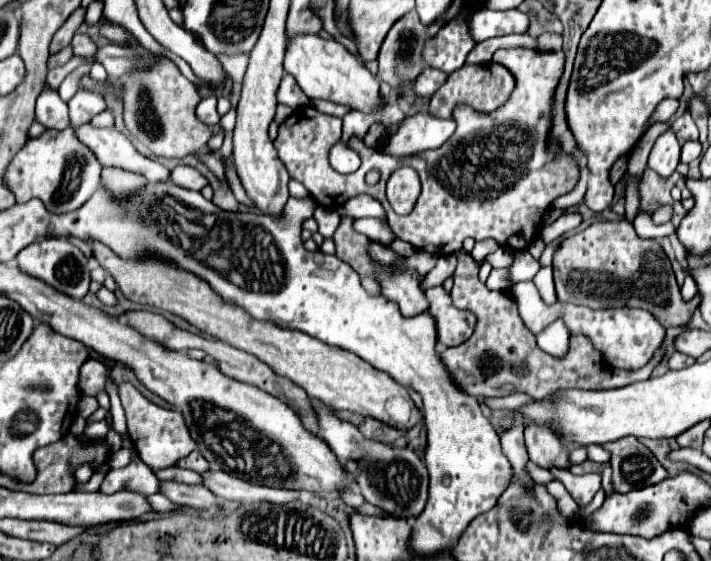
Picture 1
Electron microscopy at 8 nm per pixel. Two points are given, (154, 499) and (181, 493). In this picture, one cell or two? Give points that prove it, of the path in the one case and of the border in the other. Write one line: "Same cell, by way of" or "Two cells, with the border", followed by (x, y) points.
Two cells, with the border (159, 492), (161, 494), (164, 494), (173, 504), (182, 506), (183, 509)

